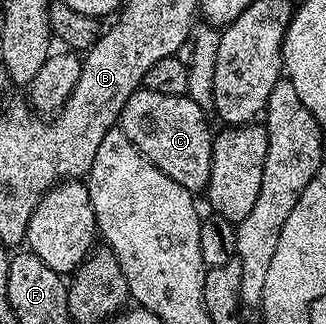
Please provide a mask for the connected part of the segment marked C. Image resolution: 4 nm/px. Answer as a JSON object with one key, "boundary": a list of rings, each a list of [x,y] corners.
{"boundary":[[[139,88],[127,99],[121,108],[119,128],[127,139],[163,175],[175,179],[179,187],[187,187],[197,195],[208,190],[211,175],[211,151],[214,130],[209,130],[206,109],[192,101],[188,95],[159,95],[159,91]]]}

